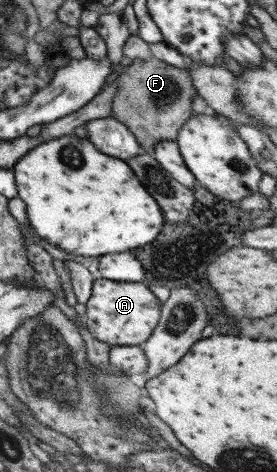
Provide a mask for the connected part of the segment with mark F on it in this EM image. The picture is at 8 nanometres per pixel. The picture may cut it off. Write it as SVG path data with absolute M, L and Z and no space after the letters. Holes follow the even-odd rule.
M154 57L147 60L136 59L117 77L116 85L118 89L113 96L111 114L135 134L142 150L151 155L156 142L175 140L186 119L193 115L192 99L196 90L187 69L170 66ZM122 112L126 112L126 116L130 118L122 118ZM146 128L158 128L160 134L138 134Z

